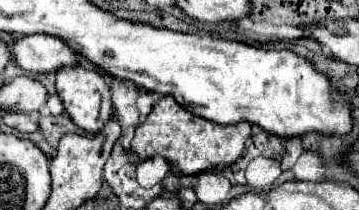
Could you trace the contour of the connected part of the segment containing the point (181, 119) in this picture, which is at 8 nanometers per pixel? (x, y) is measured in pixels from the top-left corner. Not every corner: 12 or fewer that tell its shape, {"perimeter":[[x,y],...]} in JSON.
{"perimeter":[[163,96],[131,150],[181,174],[231,166],[249,122],[219,126]]}

